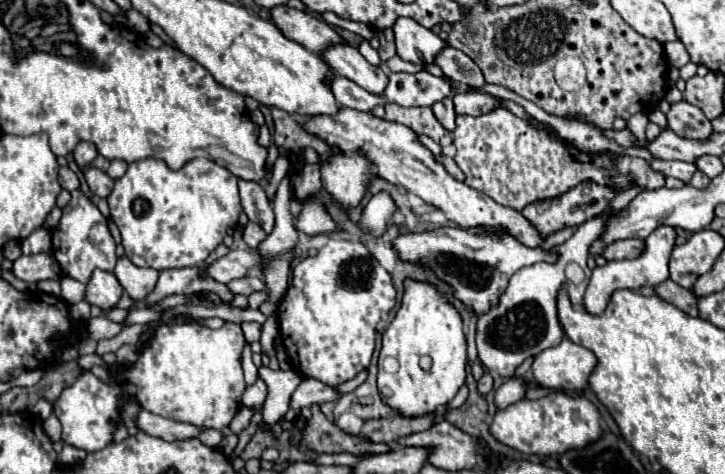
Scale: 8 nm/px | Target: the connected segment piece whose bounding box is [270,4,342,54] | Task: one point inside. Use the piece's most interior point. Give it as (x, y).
(302, 27)

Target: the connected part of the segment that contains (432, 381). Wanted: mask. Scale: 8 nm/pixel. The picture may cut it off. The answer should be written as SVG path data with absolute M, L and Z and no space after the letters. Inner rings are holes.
M406 278L400 310L396 312L396 318L382 334L382 350L380 350L380 360L378 360L378 390L380 390L382 400L404 416L422 416L422 414L434 412L436 406L448 404L456 396L456 392L460 390L460 386L466 380L464 368L466 368L466 338L464 338L464 330L462 330L460 312L448 302L448 298L432 282L420 282L420 280ZM422 356L432 358L430 370L420 368L418 360ZM388 358L394 358L398 362L396 372L388 372L384 368L384 362Z

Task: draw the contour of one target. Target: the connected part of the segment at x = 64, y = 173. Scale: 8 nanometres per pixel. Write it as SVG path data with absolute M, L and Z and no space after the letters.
M66 166L66 168L60 168L60 172L58 172L58 182L60 182L60 186L66 188L68 192L80 188L80 180L78 180L78 176L76 176L68 166Z

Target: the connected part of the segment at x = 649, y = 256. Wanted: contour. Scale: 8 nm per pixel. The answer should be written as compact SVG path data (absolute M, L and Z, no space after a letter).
M658 226L646 240L646 248L638 258L628 258L628 260L618 260L618 262L608 262L602 268L594 268L590 284L586 288L584 296L584 308L590 314L600 314L604 312L610 294L618 288L628 288L628 290L638 290L640 286L656 286L668 278L668 258L676 242L676 230L672 226Z

